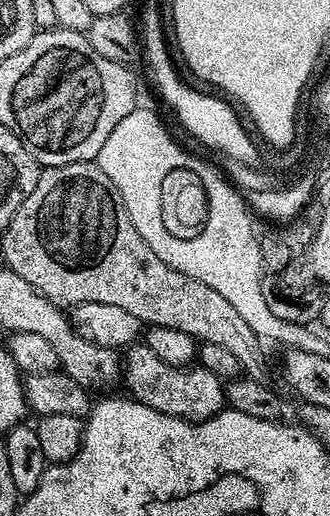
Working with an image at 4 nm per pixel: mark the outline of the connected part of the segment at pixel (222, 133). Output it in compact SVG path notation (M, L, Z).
M146 16L143 18L145 23L149 23L151 28L151 40L150 46L152 46L152 61L149 63L149 71L154 76L154 82L158 86L158 90L163 100L172 108L184 126L185 130L190 132L200 143L214 148L224 155L232 158L237 165L247 165L253 163L256 159L254 157L254 150L248 142L249 136L244 136L240 124L242 122L236 122L236 118L232 116L232 112L226 108L228 100L220 104L216 100L210 100L210 98L202 98L190 90L186 90L184 86L178 84L174 72L170 70L168 62L166 62L166 51L169 48L167 40L164 40L164 32L160 28L163 26L163 19L158 16Z

